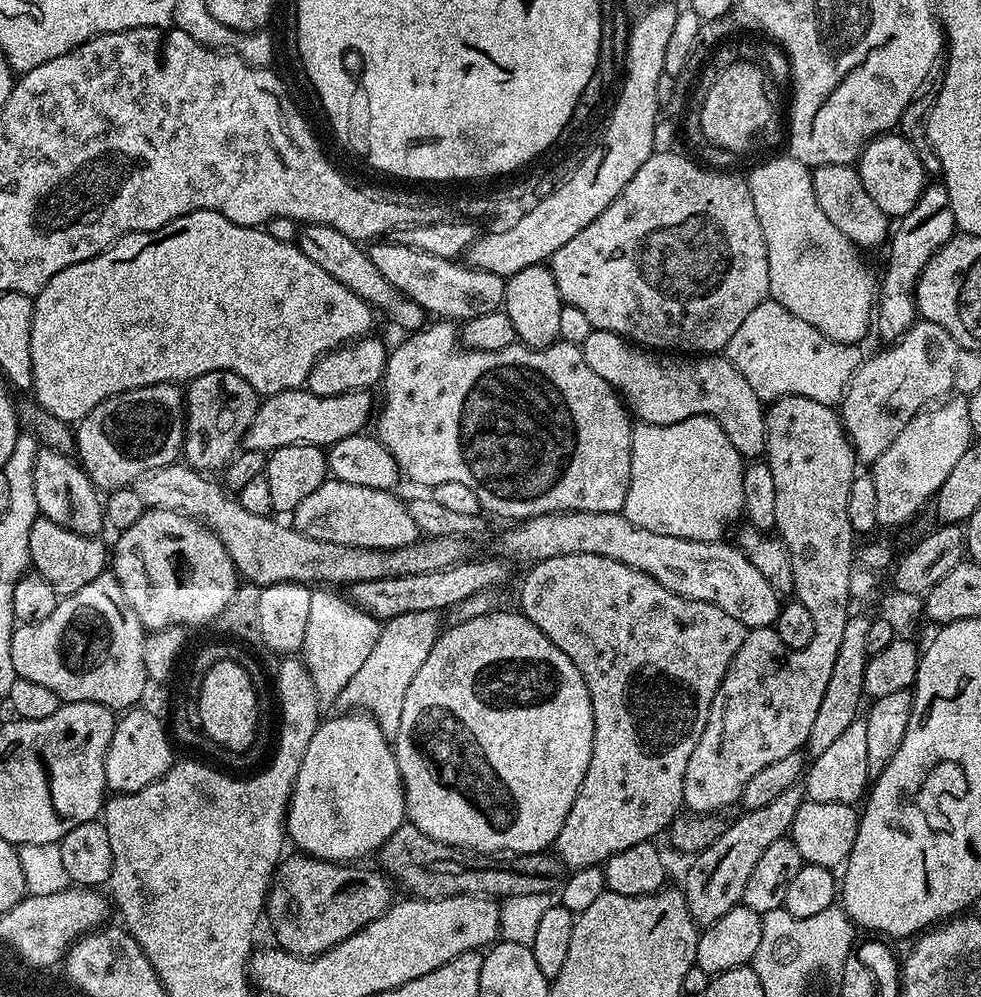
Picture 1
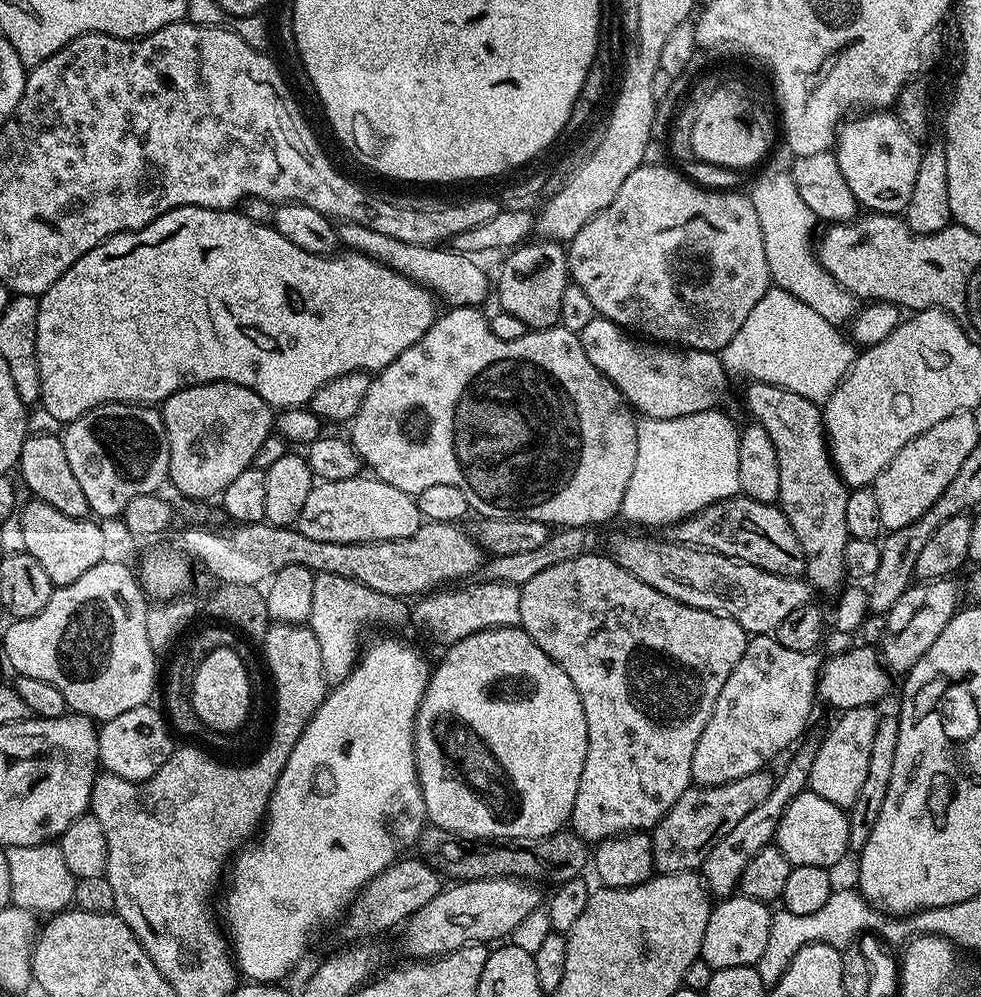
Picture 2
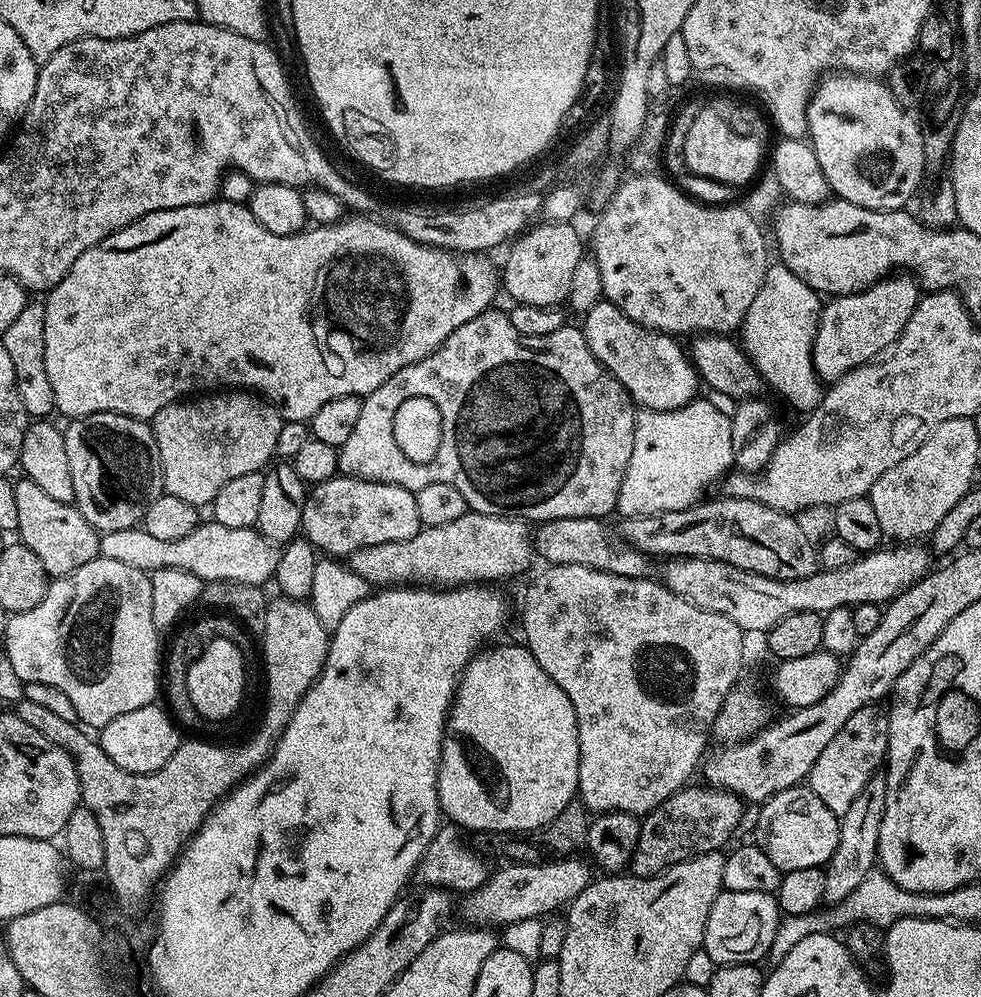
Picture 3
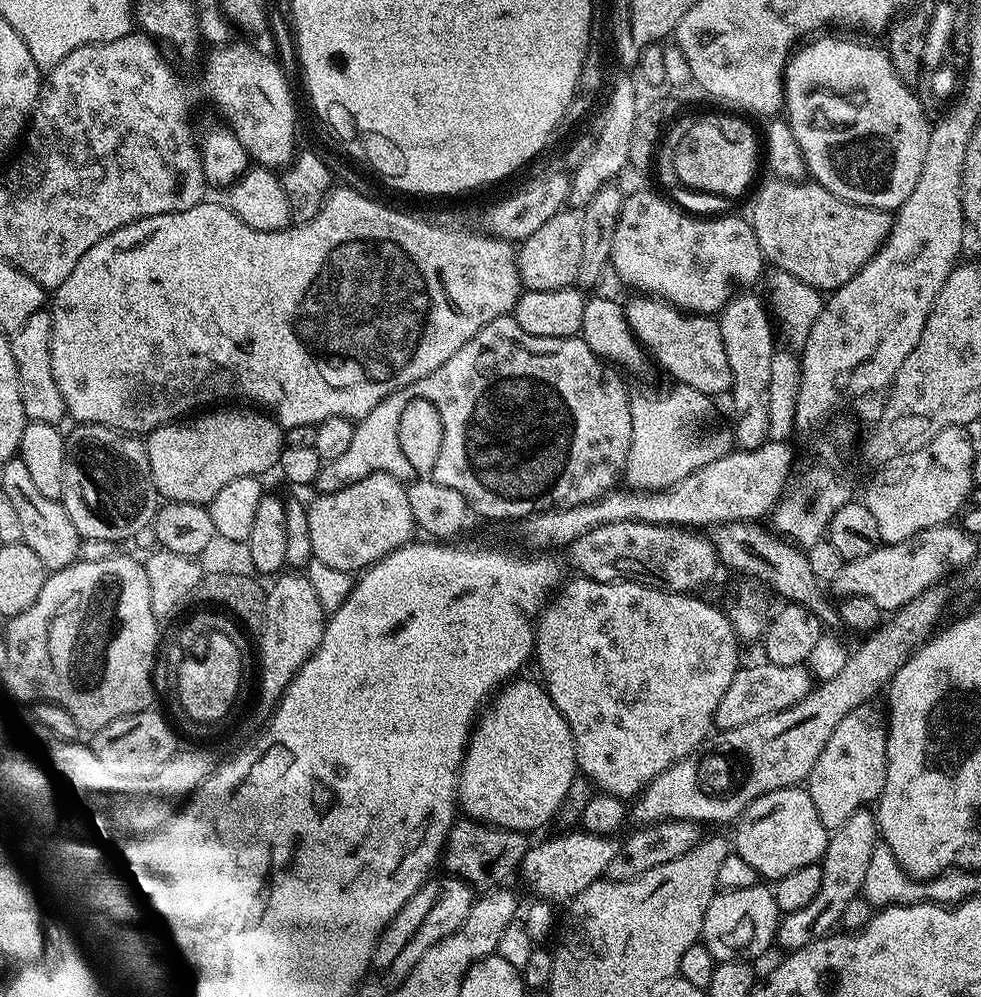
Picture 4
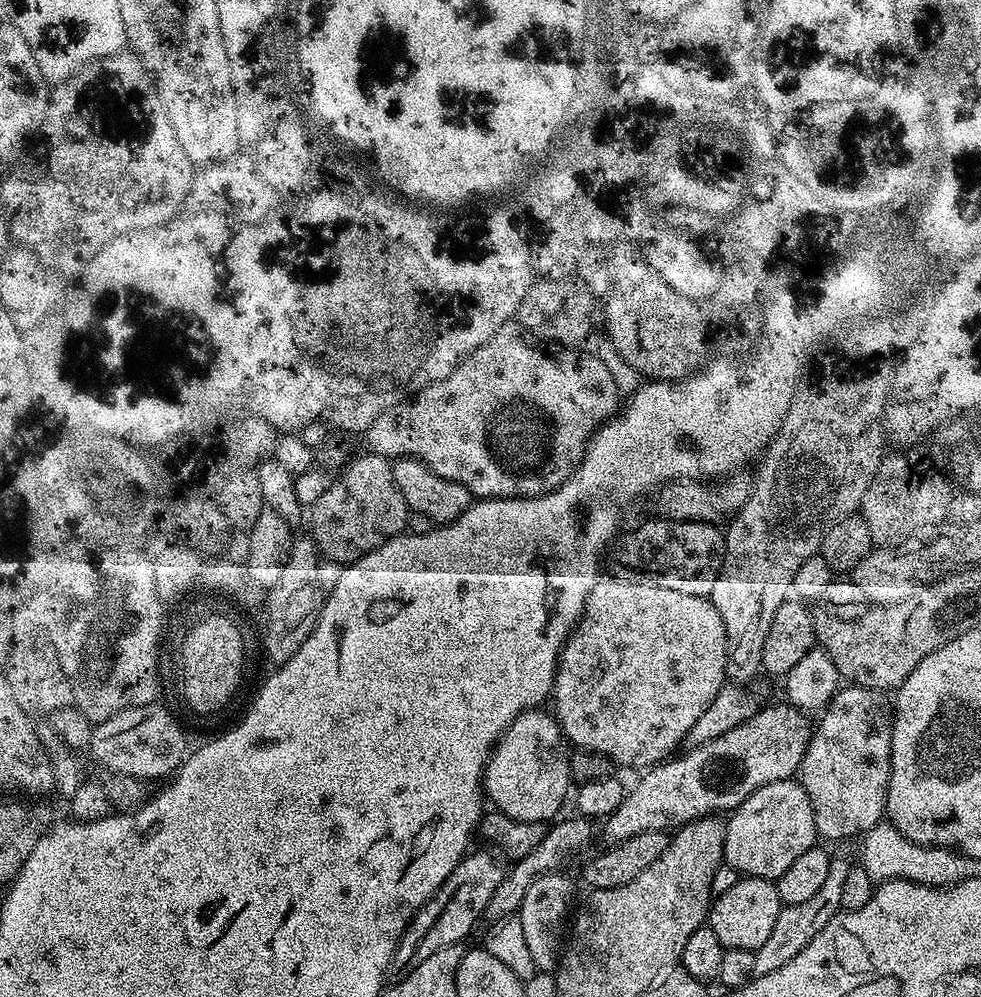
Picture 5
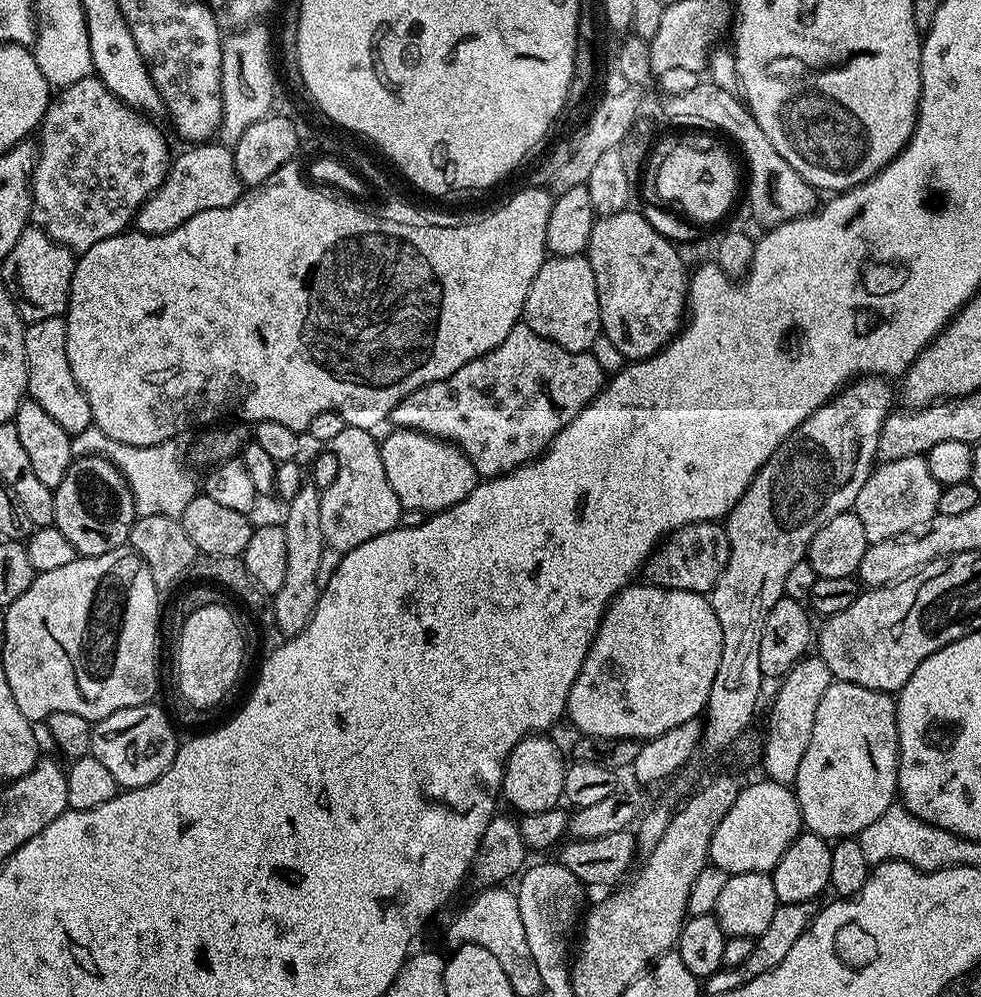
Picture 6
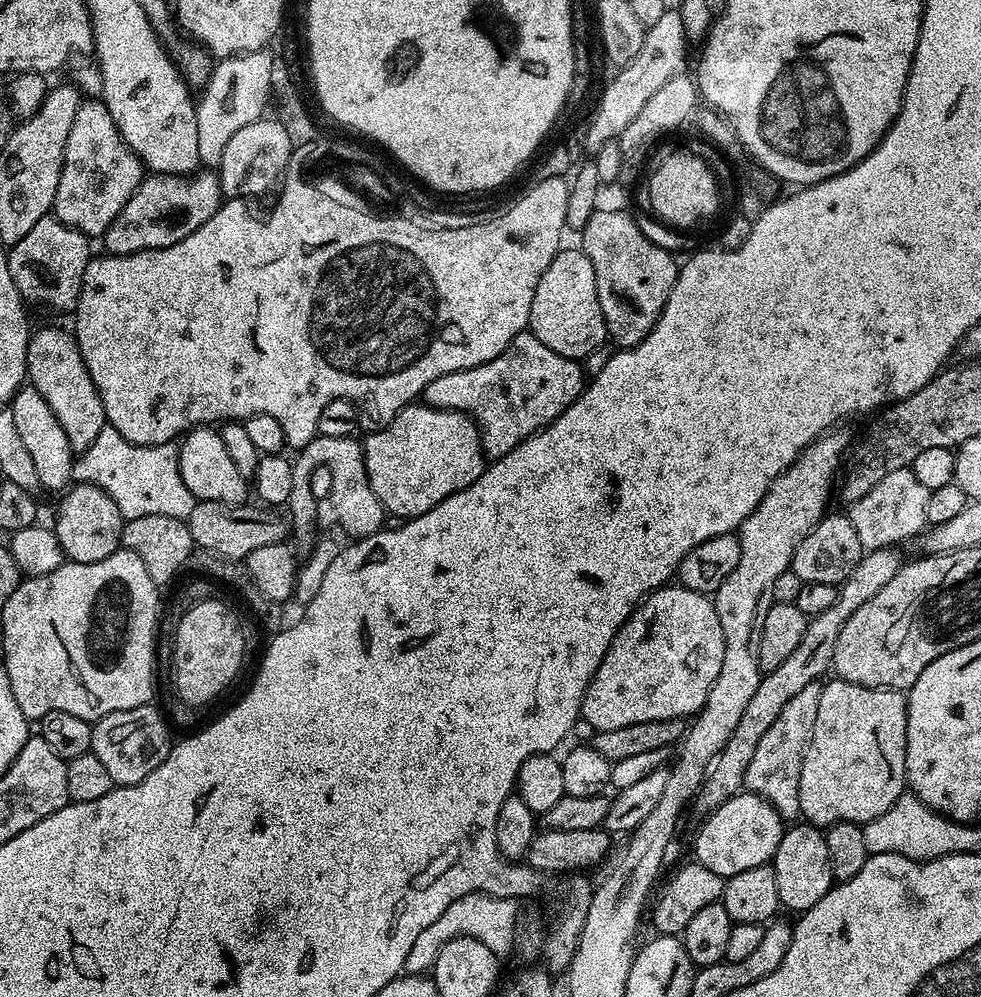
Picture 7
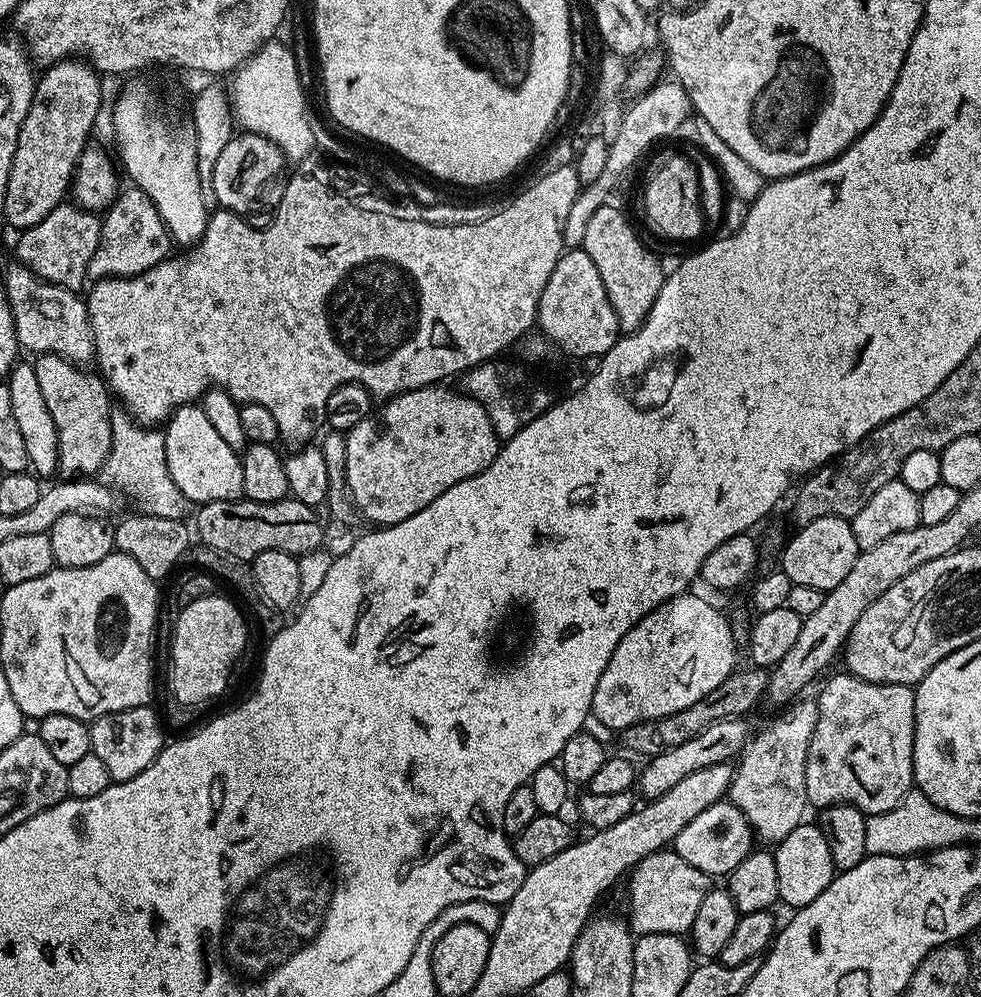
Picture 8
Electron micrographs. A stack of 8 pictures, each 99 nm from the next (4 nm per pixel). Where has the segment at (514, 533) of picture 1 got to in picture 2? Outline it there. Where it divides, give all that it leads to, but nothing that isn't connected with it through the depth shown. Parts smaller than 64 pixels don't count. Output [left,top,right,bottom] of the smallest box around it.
[610,536,814,634]

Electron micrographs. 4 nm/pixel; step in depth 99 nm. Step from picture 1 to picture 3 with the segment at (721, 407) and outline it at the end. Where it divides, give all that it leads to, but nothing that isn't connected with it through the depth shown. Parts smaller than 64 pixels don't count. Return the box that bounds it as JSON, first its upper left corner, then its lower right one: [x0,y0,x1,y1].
[582,299,702,412]

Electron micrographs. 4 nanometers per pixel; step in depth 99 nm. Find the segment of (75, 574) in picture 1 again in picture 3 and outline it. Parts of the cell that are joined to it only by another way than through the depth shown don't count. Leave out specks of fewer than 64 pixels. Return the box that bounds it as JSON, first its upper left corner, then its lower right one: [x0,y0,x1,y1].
[14,478,101,577]

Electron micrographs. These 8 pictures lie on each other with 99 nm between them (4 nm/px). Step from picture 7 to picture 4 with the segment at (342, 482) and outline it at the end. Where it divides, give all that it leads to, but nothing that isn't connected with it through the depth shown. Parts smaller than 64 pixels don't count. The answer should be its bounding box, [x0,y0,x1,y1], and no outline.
[307,472,417,569]

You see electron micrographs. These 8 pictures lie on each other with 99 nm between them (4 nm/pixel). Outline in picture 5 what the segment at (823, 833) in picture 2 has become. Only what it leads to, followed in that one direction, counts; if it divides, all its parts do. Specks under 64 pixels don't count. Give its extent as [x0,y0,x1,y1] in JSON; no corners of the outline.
[724,779,818,881]

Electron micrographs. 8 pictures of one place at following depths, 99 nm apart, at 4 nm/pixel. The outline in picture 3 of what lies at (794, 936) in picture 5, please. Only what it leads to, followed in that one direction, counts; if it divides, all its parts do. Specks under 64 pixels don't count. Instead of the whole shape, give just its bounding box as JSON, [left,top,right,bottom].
[824,771,887,905]

